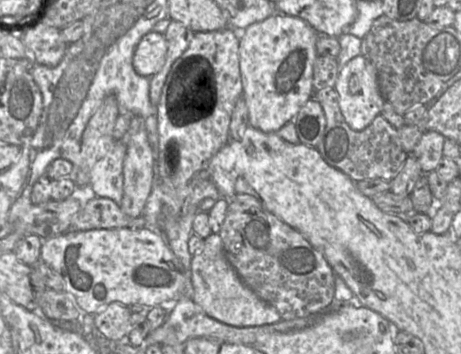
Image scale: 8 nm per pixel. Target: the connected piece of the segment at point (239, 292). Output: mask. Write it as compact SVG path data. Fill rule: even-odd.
M211 233L203 240L202 247L191 258L192 300L209 317L235 327L253 327L279 322L282 318L272 305L260 299L239 277L228 262L218 233Z

